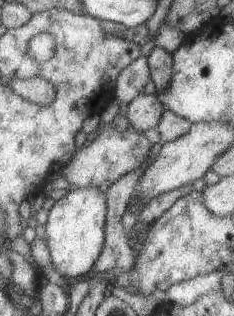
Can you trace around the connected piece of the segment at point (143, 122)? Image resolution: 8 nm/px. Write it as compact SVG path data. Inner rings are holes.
M157 93L141 94L127 106L125 115L133 129L143 132L157 128L166 110Z

